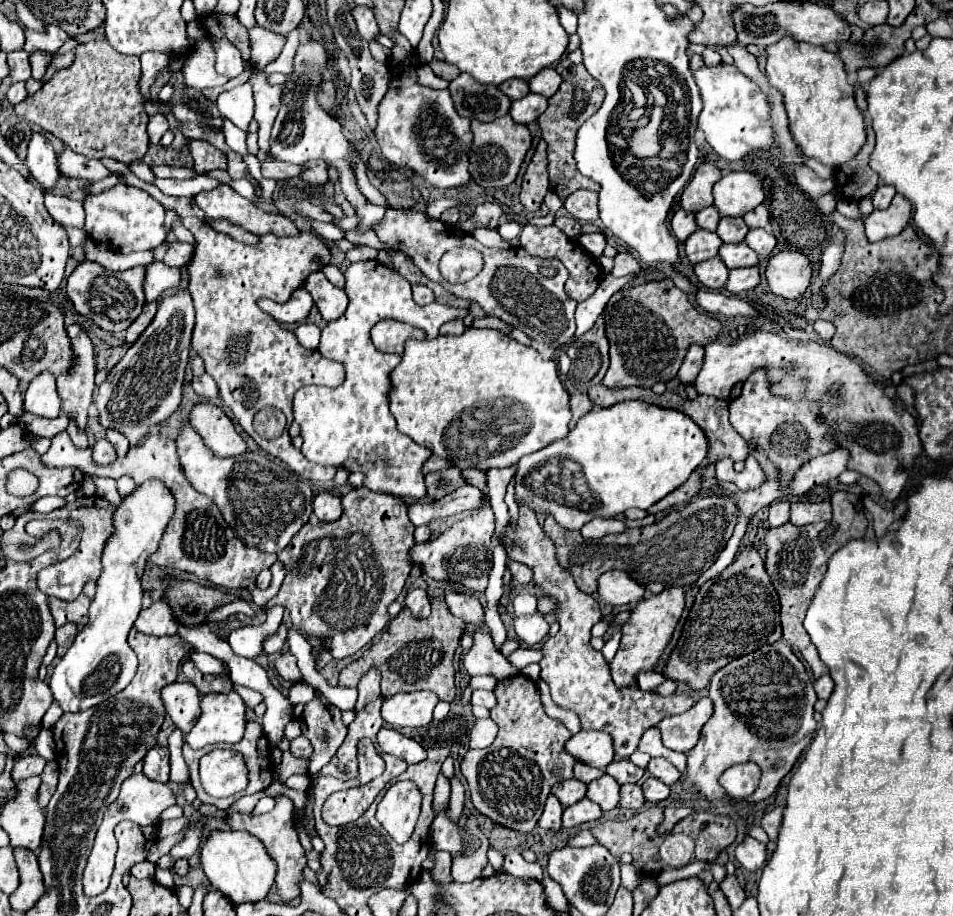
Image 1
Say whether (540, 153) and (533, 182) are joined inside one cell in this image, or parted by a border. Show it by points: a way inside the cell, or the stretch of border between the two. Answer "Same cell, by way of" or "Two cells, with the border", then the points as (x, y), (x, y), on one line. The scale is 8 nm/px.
Same cell, by way of (534, 169)

